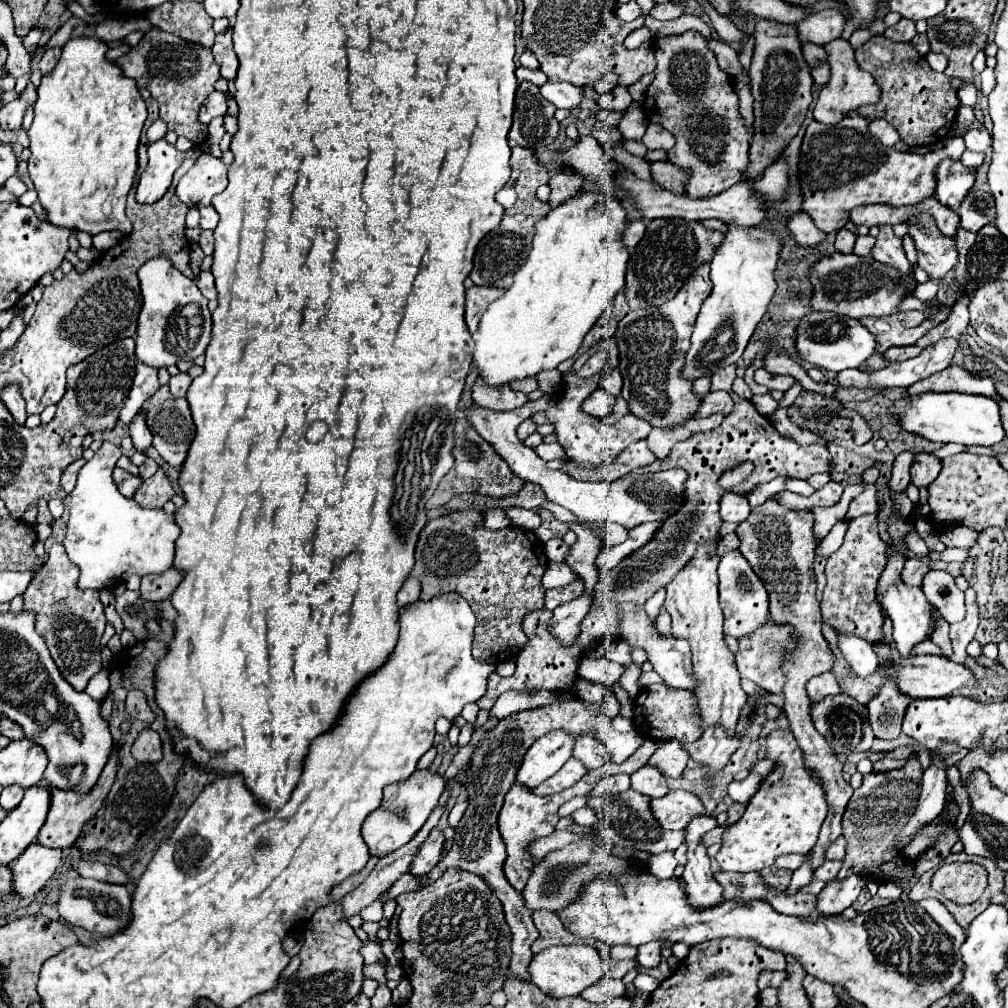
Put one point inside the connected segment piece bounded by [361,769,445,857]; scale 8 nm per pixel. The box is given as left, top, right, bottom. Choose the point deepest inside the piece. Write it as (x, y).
(407, 804)

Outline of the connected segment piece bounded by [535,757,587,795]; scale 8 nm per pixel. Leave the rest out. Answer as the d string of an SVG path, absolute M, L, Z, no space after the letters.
M571 757L553 777L549 777L549 781L543 781L541 785L537 785L535 793L537 795L551 795L551 793L557 793L565 787L571 787L575 785L583 775L587 773L585 765L581 761L577 761L575 757Z

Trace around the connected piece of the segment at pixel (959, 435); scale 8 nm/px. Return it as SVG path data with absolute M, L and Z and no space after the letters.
M923 393L915 399L899 399L891 407L893 415L899 415L903 429L919 433L925 439L939 443L961 443L961 445L985 445L991 447L1003 441L1005 431L1001 425L1001 409L995 399L967 393Z

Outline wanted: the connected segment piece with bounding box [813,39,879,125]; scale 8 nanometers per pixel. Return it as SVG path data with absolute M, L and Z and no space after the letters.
M833 39L827 45L823 45L823 49L827 53L827 61L831 65L831 79L829 79L827 87L823 87L819 93L819 99L813 109L813 117L819 123L833 125L833 123L841 121L841 117L845 117L849 111L853 111L861 105L877 103L879 101L879 87L869 73L859 71L855 57L853 57L853 49L847 39Z

